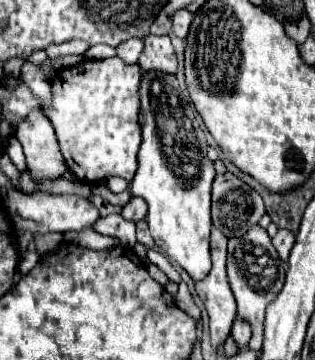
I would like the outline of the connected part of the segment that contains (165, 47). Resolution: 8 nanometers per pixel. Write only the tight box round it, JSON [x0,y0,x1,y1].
[138,35,178,73]

